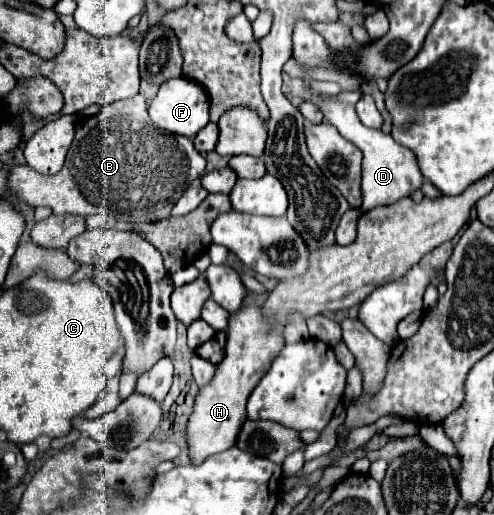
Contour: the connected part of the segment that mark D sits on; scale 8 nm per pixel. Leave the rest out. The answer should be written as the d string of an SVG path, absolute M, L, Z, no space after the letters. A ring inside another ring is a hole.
M321 96L319 110L325 114L325 120L339 130L339 134L343 138L347 138L351 144L355 144L363 152L363 178L361 178L361 194L363 194L361 210L363 212L369 212L375 206L393 204L395 200L409 196L411 190L421 186L423 176L421 176L421 170L417 166L415 154L409 148L397 144L391 138L391 134L363 126L361 120L357 118L353 104L339 102L333 96Z

